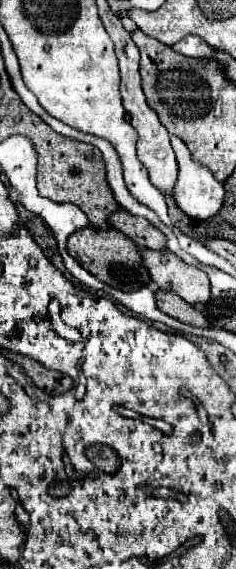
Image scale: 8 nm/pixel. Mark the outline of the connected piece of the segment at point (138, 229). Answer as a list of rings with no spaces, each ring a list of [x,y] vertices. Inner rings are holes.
[[[121,209],[117,213],[113,213],[107,223],[113,229],[119,229],[121,233],[125,233],[129,239],[133,239],[137,243],[137,247],[141,249],[165,249],[165,235],[155,229],[147,219],[143,217],[135,217],[129,211]]]

